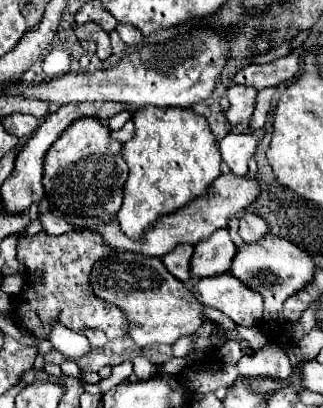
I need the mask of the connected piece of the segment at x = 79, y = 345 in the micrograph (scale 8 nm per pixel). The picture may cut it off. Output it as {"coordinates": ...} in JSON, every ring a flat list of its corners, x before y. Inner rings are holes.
{"coordinates":[[52,321,50,341,56,351,60,351,64,357,74,359,74,361,78,361,80,357,84,357,90,351,90,343,82,333,76,333,58,321]]}

